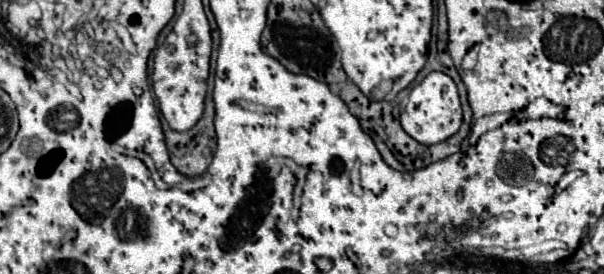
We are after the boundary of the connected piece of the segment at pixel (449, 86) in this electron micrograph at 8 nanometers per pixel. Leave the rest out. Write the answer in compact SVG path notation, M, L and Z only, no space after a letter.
M430 72L410 92L410 100L404 106L404 110L400 112L400 124L408 136L412 136L416 142L426 144L426 146L444 142L452 134L456 134L462 124L462 106L460 106L460 98L458 98L454 80L442 72Z

